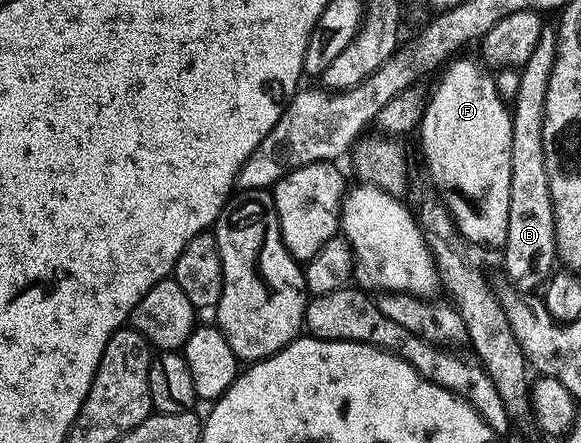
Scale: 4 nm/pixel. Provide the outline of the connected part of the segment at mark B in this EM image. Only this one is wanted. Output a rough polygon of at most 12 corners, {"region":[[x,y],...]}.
{"region":[[542,31],[511,108],[505,272],[533,290],[557,255],[541,138],[557,34]]}

